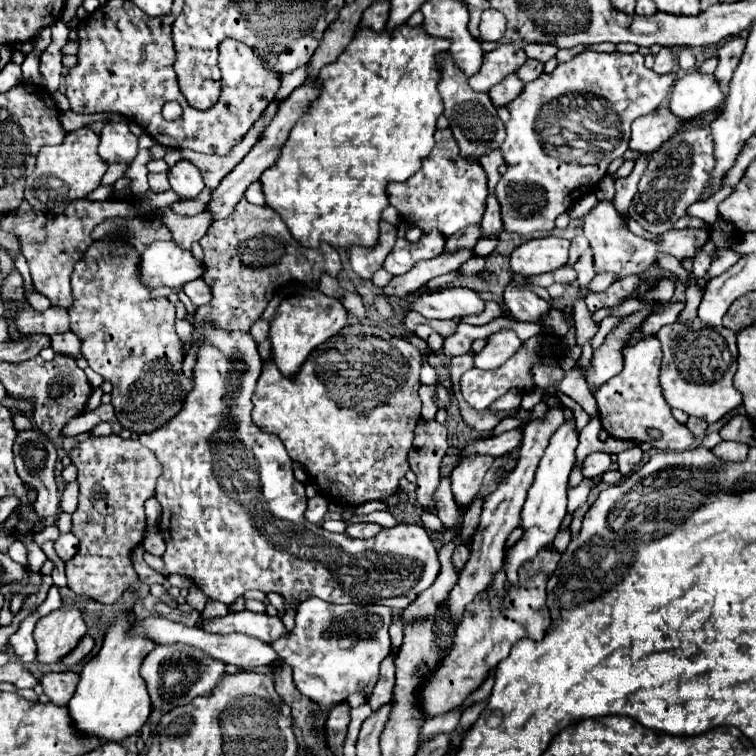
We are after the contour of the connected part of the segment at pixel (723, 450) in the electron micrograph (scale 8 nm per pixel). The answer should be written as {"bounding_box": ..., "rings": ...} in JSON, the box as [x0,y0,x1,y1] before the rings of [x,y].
{"bounding_box":[712,442,748,462],"rings":[[[720,442],[714,450],[712,450],[718,458],[722,460],[730,460],[730,462],[738,462],[738,460],[744,460],[746,454],[748,454],[748,446],[746,444],[740,444],[740,442]]]}

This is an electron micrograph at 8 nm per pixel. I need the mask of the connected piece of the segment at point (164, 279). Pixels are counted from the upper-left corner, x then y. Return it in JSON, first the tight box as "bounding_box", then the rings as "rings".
{"bounding_box":[140,240,204,290],"rings":[[[156,240],[142,252],[140,278],[150,290],[158,286],[182,288],[186,282],[202,278],[204,270],[204,262],[194,258],[190,250],[180,248],[174,240]]]}

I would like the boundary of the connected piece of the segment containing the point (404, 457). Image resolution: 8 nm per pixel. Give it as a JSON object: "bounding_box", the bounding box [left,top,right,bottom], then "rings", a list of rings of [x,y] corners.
{"bounding_box":[252,324,420,504],"rings":[[[354,324],[354,326],[346,326],[342,332],[338,332],[336,336],[332,336],[328,342],[320,344],[316,350],[312,350],[312,354],[308,356],[308,360],[302,364],[302,368],[292,376],[282,376],[280,370],[276,368],[276,364],[272,362],[272,356],[268,356],[264,360],[262,366],[262,374],[258,378],[252,402],[254,402],[254,410],[252,410],[252,418],[254,424],[258,428],[262,428],[264,432],[276,434],[282,442],[284,448],[288,450],[288,456],[294,462],[300,462],[306,466],[308,476],[314,484],[318,484],[322,488],[322,492],[326,492],[326,496],[334,502],[340,504],[364,504],[370,500],[382,500],[386,496],[392,496],[398,490],[398,482],[400,478],[408,472],[408,452],[412,448],[412,440],[414,440],[414,426],[418,422],[420,416],[420,398],[418,398],[418,388],[420,388],[420,352],[406,340],[400,340],[392,334],[388,334],[384,328],[380,326],[372,326],[372,324]]]}

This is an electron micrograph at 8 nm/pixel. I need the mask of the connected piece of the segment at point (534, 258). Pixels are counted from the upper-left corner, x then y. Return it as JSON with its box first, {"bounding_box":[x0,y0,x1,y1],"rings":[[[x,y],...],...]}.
{"bounding_box":[512,236,570,276],"rings":[[[544,236],[524,242],[512,252],[512,270],[524,276],[544,274],[562,268],[568,262],[570,242],[560,236]]]}

